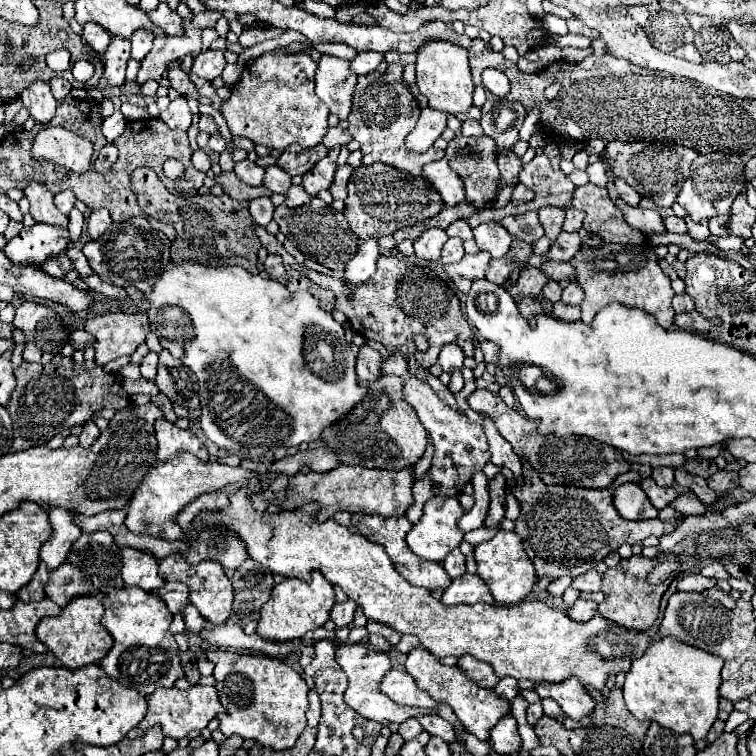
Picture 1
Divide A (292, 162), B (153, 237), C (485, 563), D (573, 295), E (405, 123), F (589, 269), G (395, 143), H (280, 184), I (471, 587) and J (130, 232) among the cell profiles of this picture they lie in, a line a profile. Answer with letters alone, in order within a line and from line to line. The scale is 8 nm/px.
A
B J
C
D
E G
F
H
I

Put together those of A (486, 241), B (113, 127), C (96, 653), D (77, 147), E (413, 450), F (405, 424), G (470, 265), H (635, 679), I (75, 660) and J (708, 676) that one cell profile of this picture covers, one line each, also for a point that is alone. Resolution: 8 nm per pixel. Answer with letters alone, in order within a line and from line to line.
A
B
C I
D
E F
G
H J

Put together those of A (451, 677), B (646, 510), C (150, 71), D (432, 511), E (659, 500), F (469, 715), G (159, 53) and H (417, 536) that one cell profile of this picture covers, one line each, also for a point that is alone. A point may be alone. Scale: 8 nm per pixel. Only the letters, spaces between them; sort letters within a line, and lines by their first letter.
A F
B
C G
D H
E

